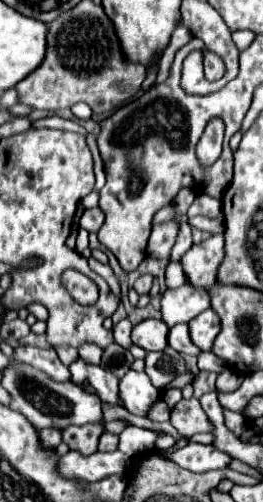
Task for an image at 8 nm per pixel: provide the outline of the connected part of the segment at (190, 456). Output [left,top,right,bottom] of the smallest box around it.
[169,444,231,472]

